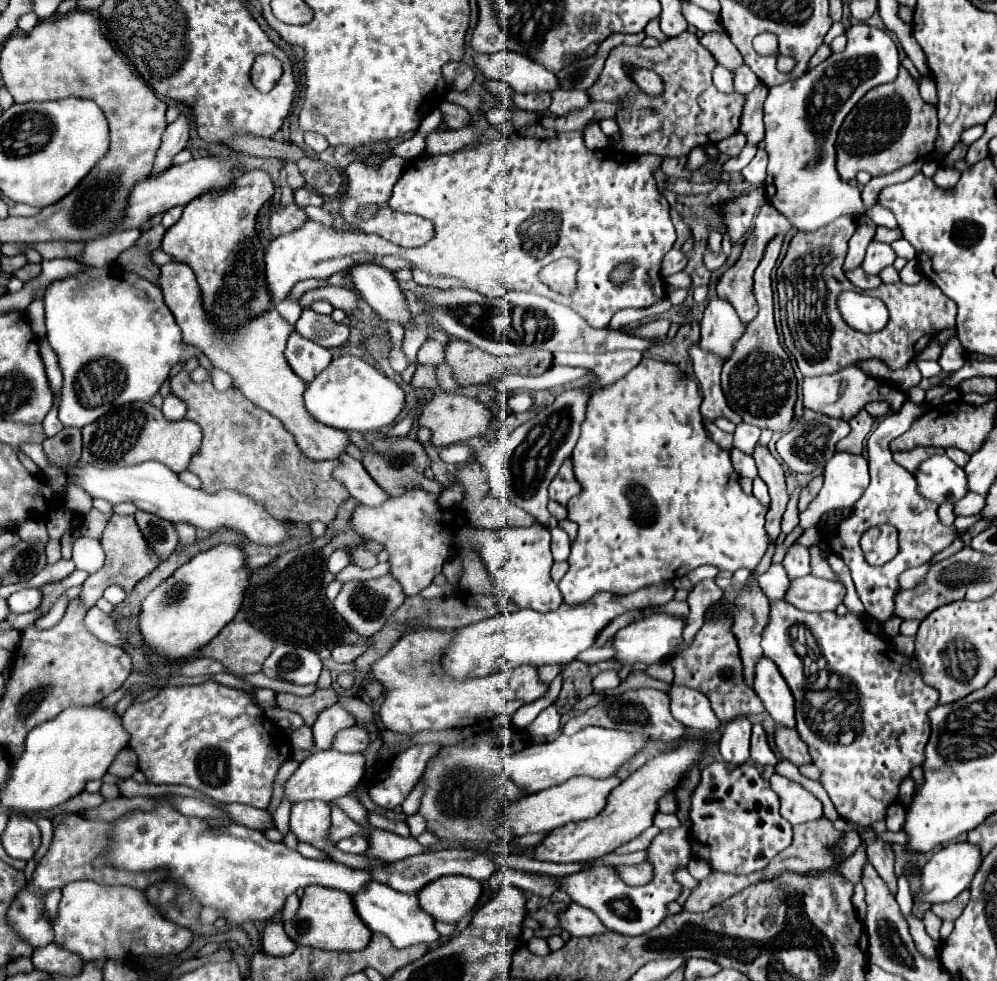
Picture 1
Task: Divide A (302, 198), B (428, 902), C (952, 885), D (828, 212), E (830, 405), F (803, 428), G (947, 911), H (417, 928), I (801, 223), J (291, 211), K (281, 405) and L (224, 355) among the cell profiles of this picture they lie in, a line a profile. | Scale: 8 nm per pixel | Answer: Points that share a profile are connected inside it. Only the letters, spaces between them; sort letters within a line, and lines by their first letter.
A
B
C
D I
E
F
G
H
J
K L

